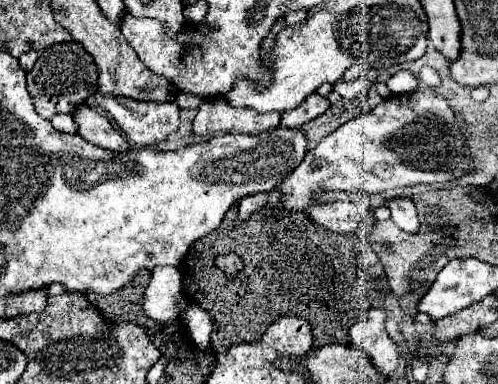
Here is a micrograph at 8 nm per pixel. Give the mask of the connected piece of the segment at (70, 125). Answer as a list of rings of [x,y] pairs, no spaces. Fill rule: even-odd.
[[[57,114],[55,118],[51,118],[51,124],[53,124],[57,130],[67,132],[67,134],[75,134],[75,132],[77,132],[73,114]]]

